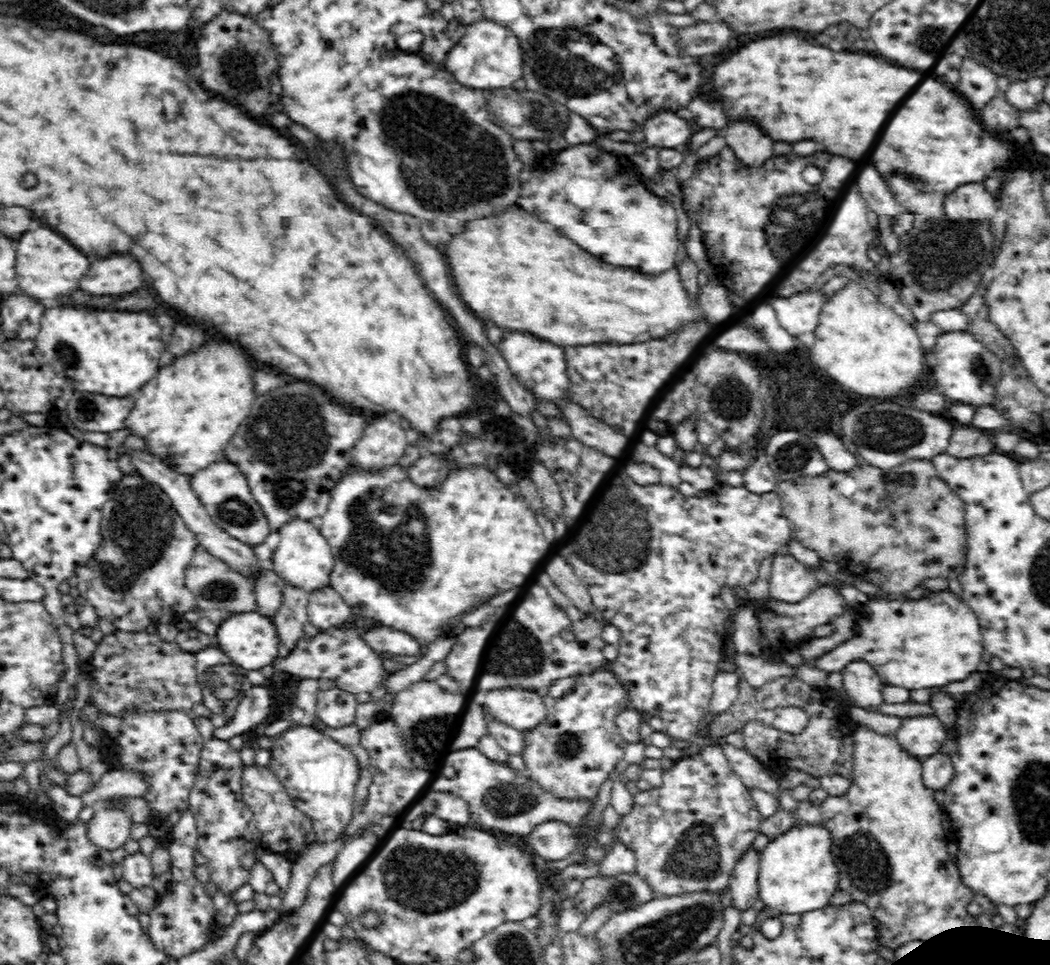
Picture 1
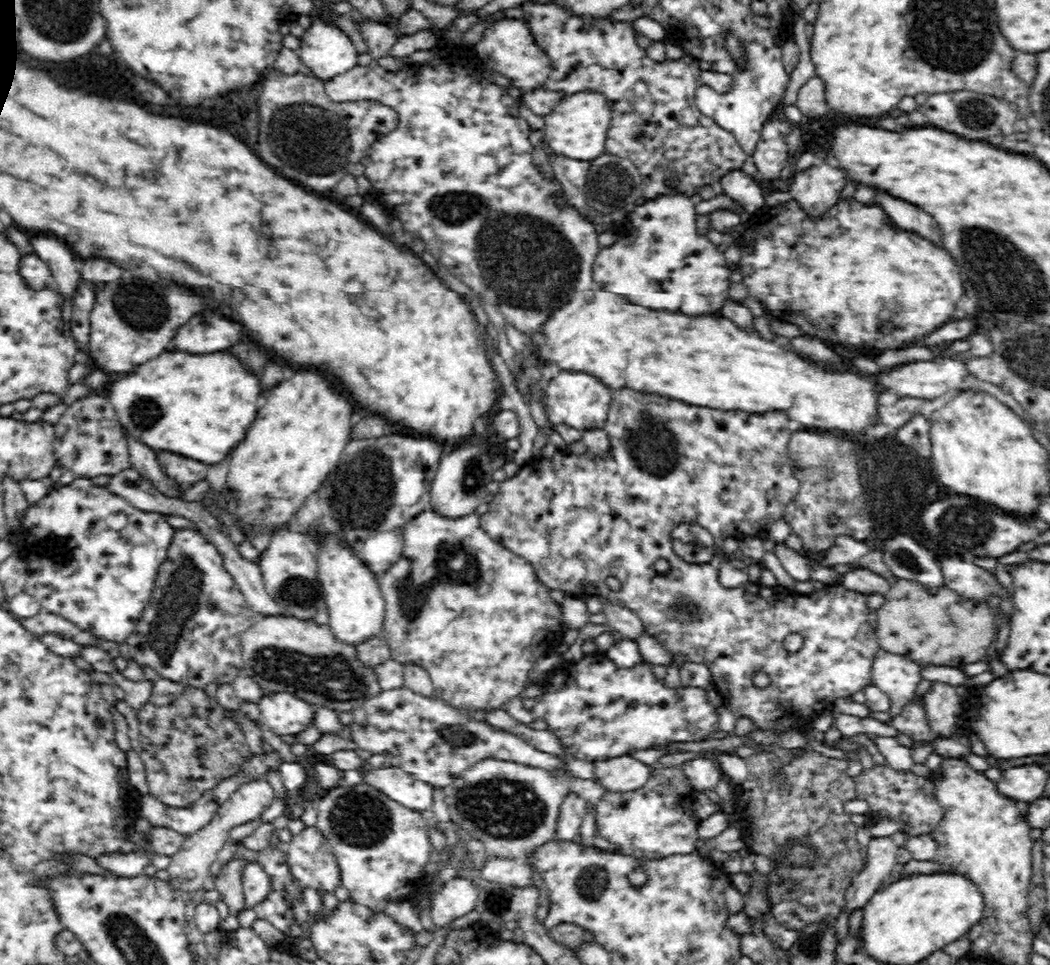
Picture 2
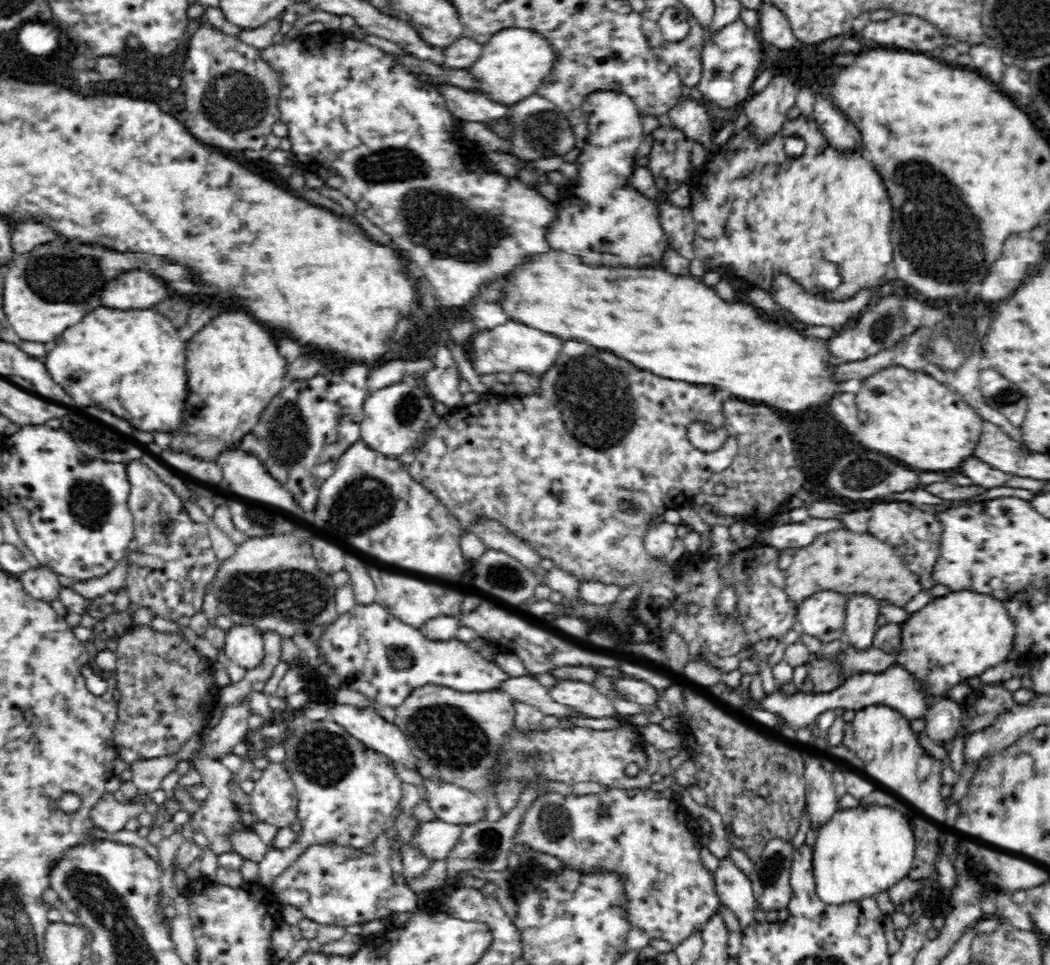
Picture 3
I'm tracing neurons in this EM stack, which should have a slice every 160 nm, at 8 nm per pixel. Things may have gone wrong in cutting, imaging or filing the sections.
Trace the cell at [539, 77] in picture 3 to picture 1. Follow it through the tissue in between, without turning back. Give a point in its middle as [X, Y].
[490, 58]

